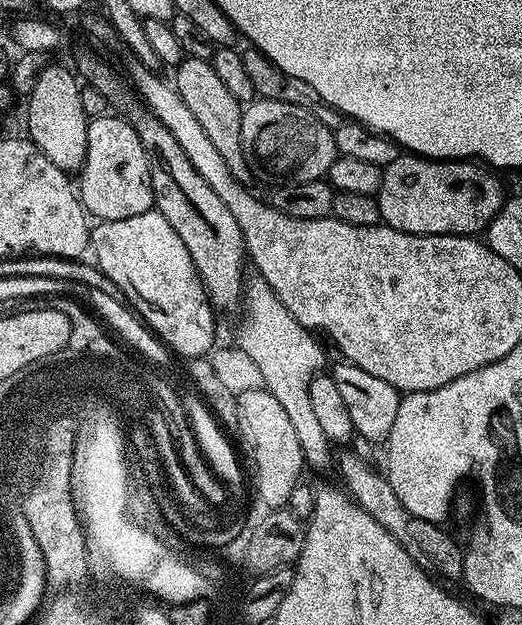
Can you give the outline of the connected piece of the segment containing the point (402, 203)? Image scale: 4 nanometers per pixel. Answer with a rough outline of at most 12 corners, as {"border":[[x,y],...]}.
{"border":[[404,153],[383,167],[381,219],[478,235],[503,186],[475,160]]}

